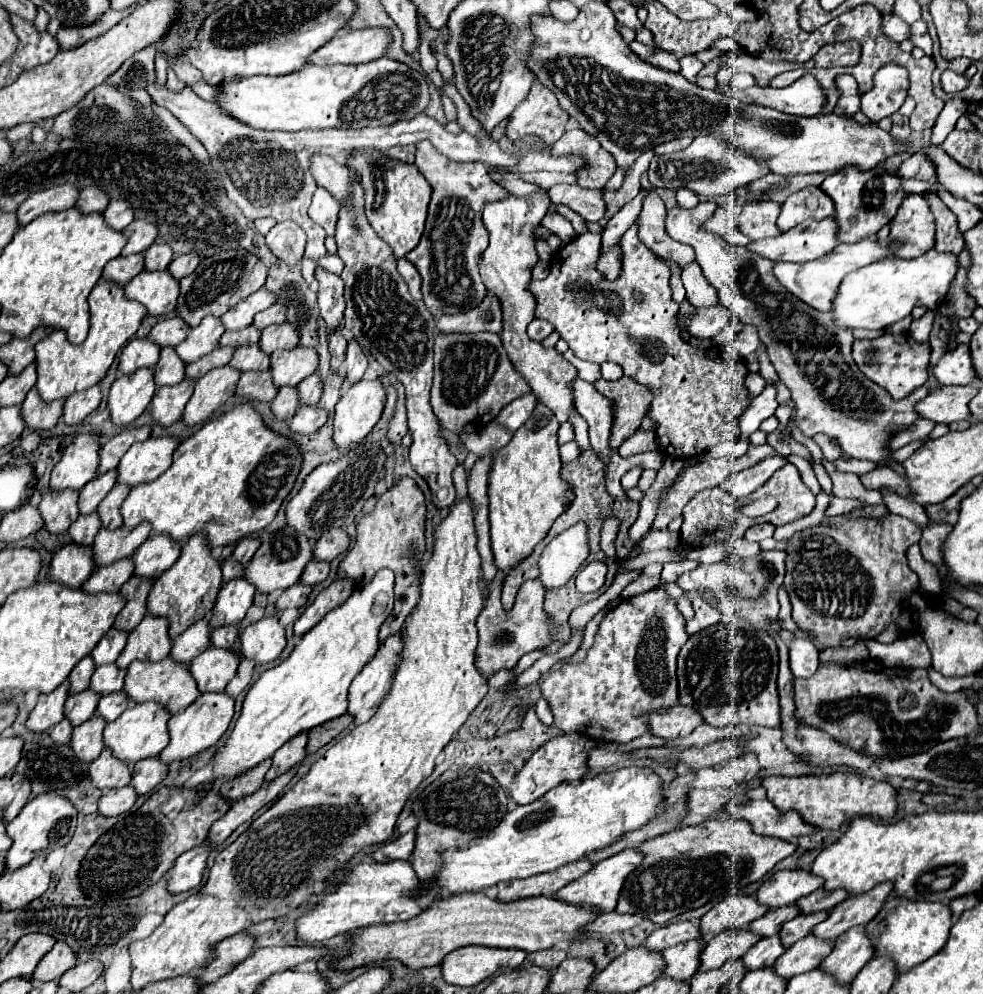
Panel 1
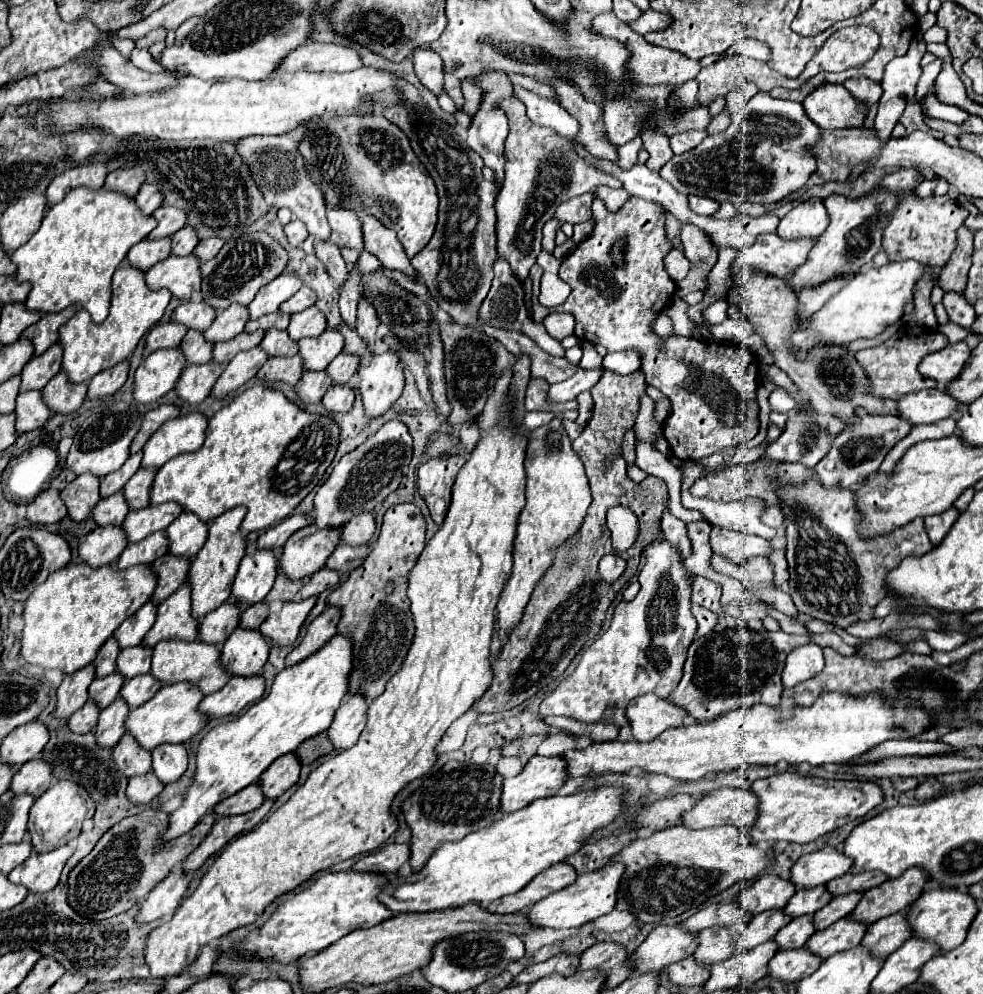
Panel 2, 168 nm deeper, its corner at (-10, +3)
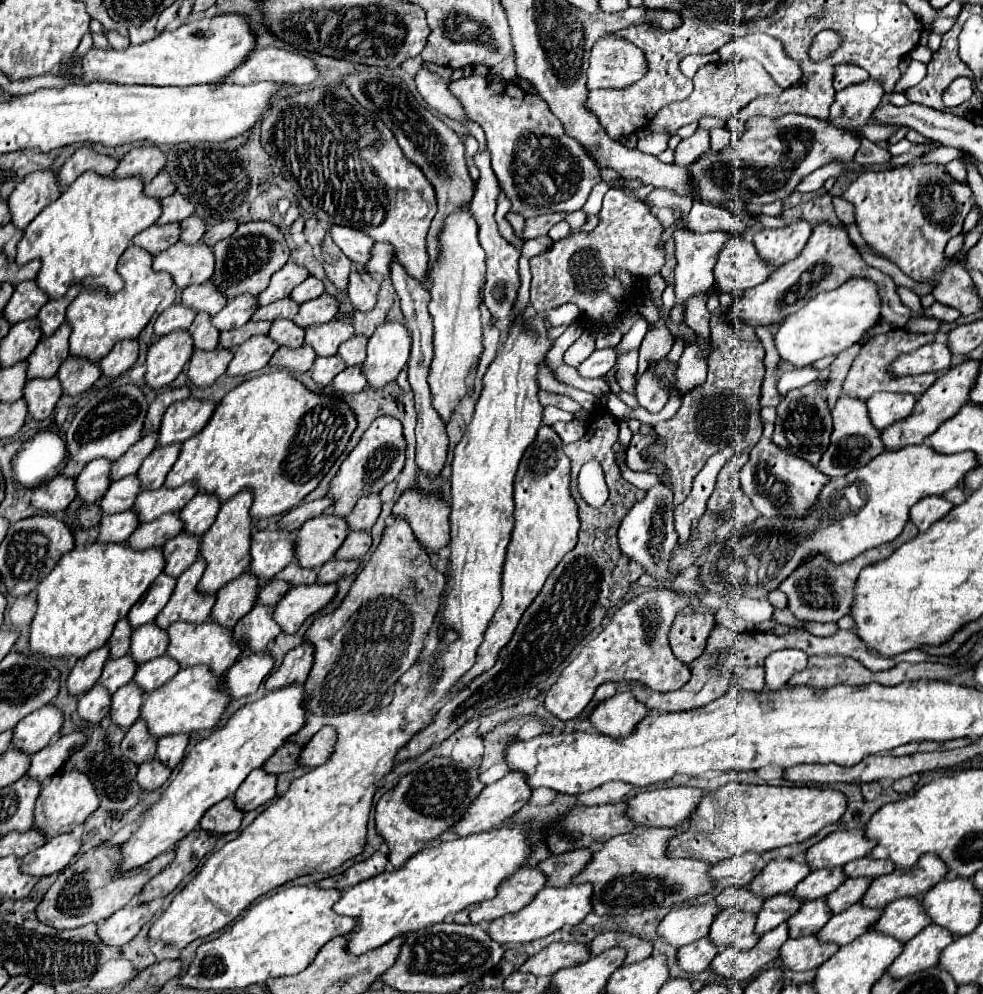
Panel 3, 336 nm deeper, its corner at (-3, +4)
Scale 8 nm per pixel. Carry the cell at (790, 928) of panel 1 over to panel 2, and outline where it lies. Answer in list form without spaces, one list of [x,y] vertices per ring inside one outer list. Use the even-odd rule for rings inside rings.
[[[853,891],[853,893],[849,893],[849,895],[833,897],[823,909],[819,909],[819,911],[813,915],[813,919],[815,919],[815,929],[821,931],[821,929],[829,927],[831,923],[847,917],[847,915],[857,907],[859,899],[861,899],[861,893],[859,893],[859,891],[857,891],[857,893]]]

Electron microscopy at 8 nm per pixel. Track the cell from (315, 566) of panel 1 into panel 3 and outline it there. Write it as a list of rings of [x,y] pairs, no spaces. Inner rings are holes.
[[[350,532],[344,540],[344,544],[336,550],[334,558],[342,560],[358,560],[364,558],[364,554],[370,550],[372,538],[368,532]]]

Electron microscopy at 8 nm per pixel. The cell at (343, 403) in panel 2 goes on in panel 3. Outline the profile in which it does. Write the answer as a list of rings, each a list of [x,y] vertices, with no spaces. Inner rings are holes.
[[[362,366],[346,368],[332,380],[334,392],[344,394],[344,396],[360,392],[360,390],[364,390],[364,386],[366,386],[366,378],[362,378]]]

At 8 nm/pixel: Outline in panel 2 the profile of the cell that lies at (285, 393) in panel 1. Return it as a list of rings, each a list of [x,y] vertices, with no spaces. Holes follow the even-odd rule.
[[[305,371],[297,385],[297,391],[303,403],[319,403],[331,385],[333,381],[329,379],[327,371]]]

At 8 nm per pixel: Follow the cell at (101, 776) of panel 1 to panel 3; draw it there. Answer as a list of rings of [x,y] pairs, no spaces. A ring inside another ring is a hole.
[[[136,720],[126,732],[120,750],[128,760],[142,764],[154,758],[154,742],[156,740],[150,738],[150,734],[146,734],[146,726],[142,726],[142,722]]]

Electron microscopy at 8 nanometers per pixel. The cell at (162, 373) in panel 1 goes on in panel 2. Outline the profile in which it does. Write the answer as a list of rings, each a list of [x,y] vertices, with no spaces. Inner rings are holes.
[[[187,331],[185,339],[181,341],[181,349],[189,365],[209,363],[213,357],[213,343],[203,337],[203,331]]]

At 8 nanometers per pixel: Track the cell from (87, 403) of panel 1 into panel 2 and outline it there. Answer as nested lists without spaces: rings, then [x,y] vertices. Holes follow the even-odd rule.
[[[125,359],[123,363],[117,363],[117,365],[101,371],[101,373],[97,373],[89,383],[87,397],[95,399],[95,397],[113,395],[127,381],[127,373],[129,373],[129,359]]]

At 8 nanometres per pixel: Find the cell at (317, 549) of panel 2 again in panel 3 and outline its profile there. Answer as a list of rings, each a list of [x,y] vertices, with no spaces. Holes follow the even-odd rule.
[[[320,514],[306,522],[294,540],[294,556],[302,568],[320,568],[348,536],[346,520],[336,514]]]

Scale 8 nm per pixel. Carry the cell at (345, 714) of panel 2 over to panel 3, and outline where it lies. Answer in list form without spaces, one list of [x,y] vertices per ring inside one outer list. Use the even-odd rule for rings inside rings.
[[[322,726],[310,742],[306,742],[302,758],[300,758],[300,766],[320,766],[324,764],[330,754],[334,752],[334,746],[338,742],[336,736],[336,728],[334,726]]]

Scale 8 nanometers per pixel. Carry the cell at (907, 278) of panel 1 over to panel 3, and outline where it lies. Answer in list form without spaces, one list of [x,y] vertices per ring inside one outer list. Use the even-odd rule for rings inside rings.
[[[848,278],[842,286],[816,294],[802,310],[784,318],[784,324],[778,328],[774,342],[782,360],[802,368],[824,356],[838,354],[852,344],[856,344],[866,330],[870,330],[882,310],[882,298],[878,284],[870,278]]]

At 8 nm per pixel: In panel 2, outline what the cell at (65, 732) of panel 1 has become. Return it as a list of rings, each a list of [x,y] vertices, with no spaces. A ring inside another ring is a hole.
[[[89,699],[89,701],[69,719],[71,731],[75,731],[75,733],[89,733],[89,731],[93,731],[95,725],[97,725],[99,713],[101,713],[101,707],[99,707],[95,701]]]

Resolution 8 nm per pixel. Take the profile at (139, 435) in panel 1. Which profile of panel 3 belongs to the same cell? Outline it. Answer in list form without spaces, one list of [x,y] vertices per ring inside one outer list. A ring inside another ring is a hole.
[[[186,386],[182,388],[170,388],[166,392],[160,392],[152,402],[150,402],[150,408],[148,408],[148,414],[146,414],[146,420],[144,420],[144,428],[142,428],[142,436],[144,434],[150,434],[154,430],[158,430],[160,426],[160,420],[162,420],[162,414],[166,412],[166,408],[174,402],[180,402],[180,400],[186,400],[190,396],[190,390]]]

